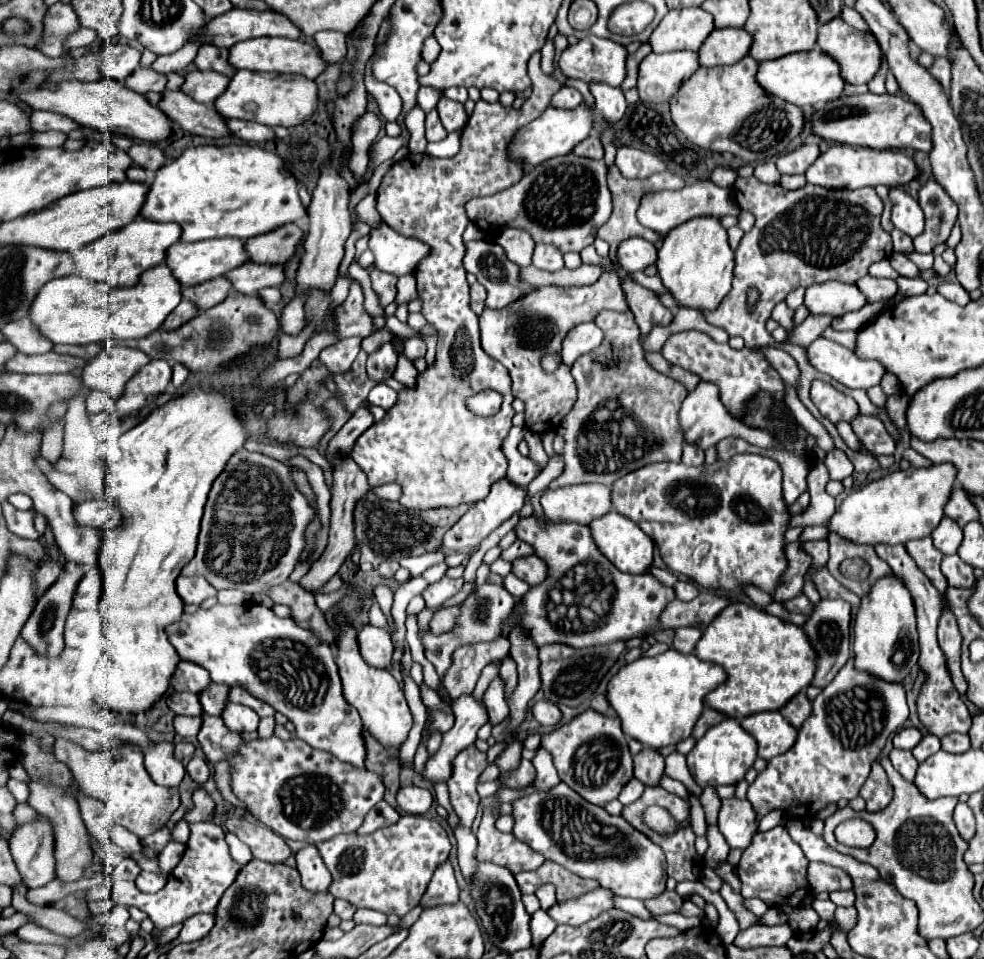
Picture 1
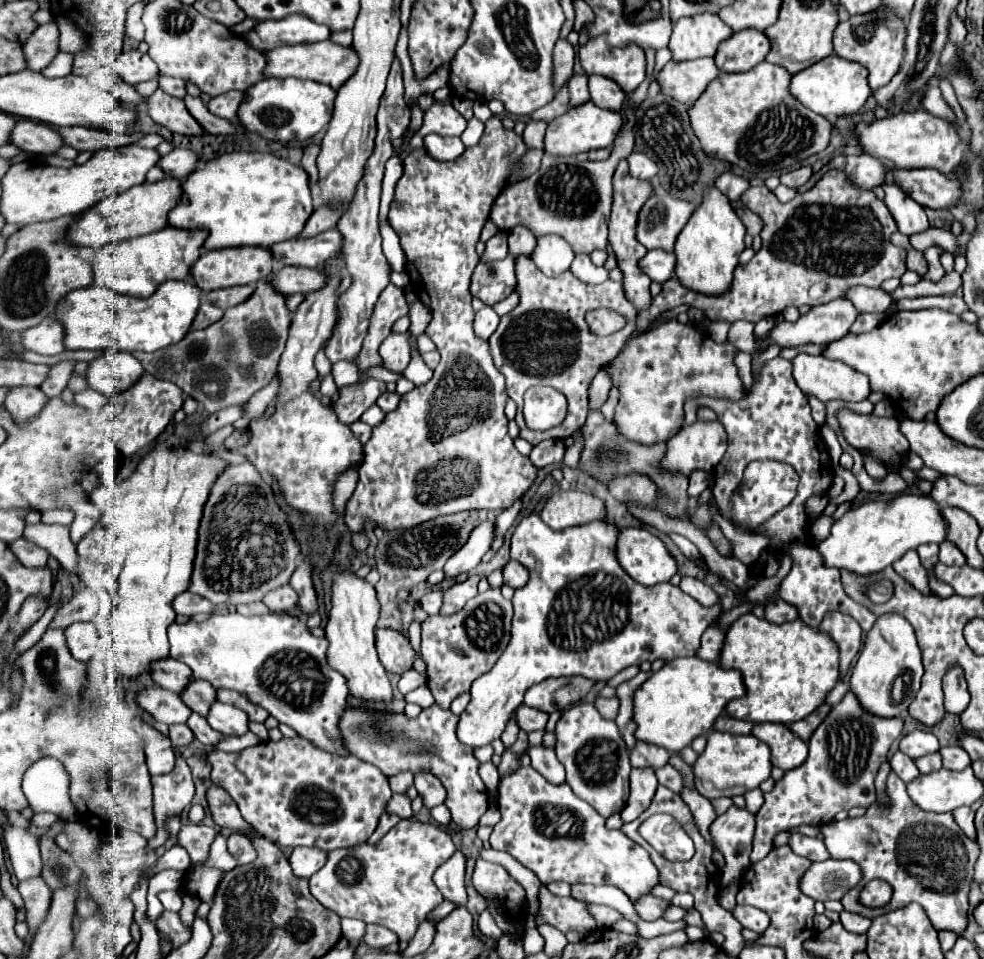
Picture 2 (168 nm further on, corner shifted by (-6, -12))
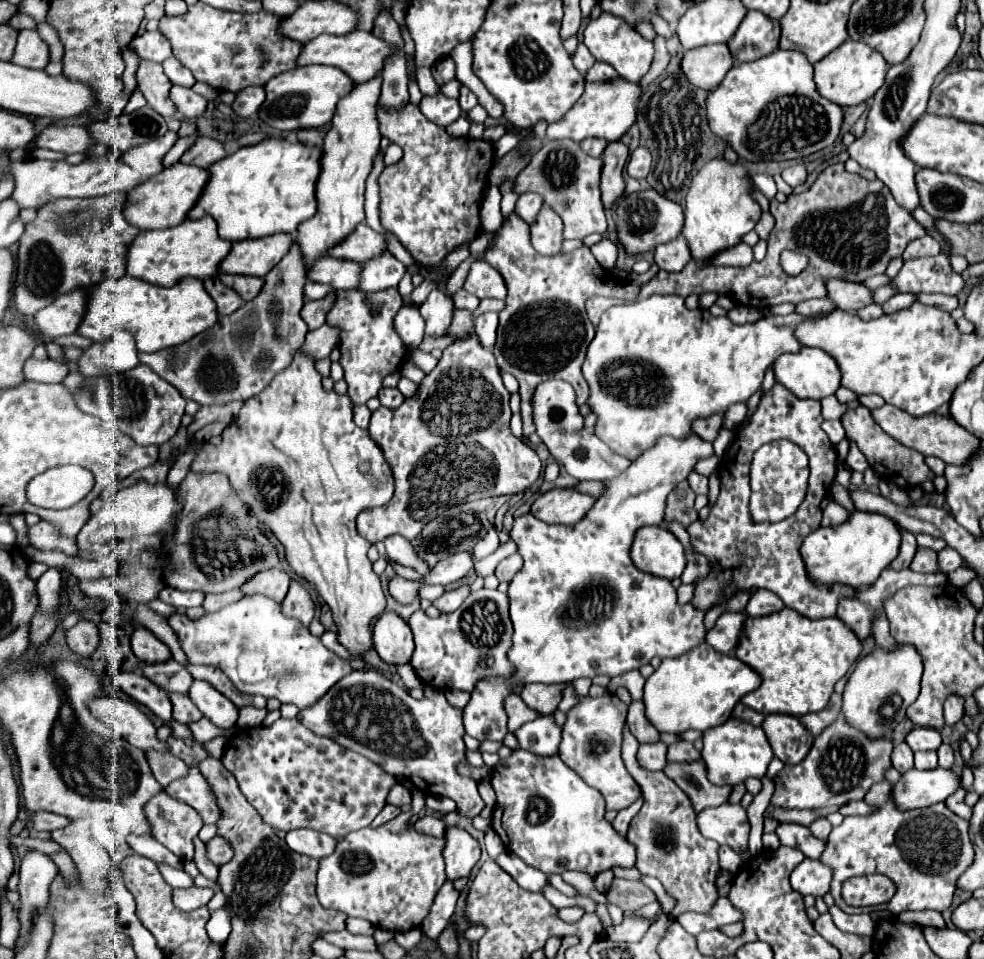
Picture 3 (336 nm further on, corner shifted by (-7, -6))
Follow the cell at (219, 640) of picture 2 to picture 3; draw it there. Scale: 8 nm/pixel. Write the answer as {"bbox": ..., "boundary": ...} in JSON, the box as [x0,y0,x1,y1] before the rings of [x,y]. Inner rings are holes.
{"bbox":[168,595,352,709],"boundary":[[[264,595],[242,597],[238,603],[216,613],[206,613],[200,619],[172,615],[168,623],[178,633],[190,663],[216,665],[242,693],[264,695],[266,699],[276,697],[300,709],[312,705],[352,671],[346,659],[328,651],[322,641],[310,635],[296,619],[282,615],[280,603]]]}

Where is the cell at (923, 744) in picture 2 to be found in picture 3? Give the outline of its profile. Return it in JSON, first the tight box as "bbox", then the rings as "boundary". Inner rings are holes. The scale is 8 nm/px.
{"bbox":[906,727,942,751],"boundary":[[[914,727],[906,735],[906,743],[910,745],[912,751],[928,751],[928,749],[938,749],[942,745],[940,733],[932,727]]]}

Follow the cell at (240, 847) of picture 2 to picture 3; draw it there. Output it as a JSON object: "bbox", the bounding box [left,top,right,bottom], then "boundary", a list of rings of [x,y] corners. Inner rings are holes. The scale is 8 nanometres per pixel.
{"bbox":[206,835,234,867],"boundary":[[[216,835],[214,839],[210,839],[210,841],[206,843],[206,855],[208,855],[208,859],[210,859],[216,867],[220,867],[220,865],[228,863],[234,853],[232,853],[232,847],[228,845],[228,841],[222,839],[220,835]]]}

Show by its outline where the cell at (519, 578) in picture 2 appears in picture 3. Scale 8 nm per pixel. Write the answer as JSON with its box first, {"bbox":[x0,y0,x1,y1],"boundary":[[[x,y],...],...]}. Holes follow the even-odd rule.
{"bbox":[494,553,522,581],"boundary":[[[514,553],[498,563],[494,575],[498,577],[498,581],[510,581],[516,575],[516,571],[520,571],[520,567],[522,567],[522,557],[518,553]]]}

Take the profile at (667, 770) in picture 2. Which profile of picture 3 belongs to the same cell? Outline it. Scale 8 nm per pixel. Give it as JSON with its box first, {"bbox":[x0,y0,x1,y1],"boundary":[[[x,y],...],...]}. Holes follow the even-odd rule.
{"bbox":[668,741,700,761],"boundary":[[[676,741],[676,743],[668,745],[668,761],[694,761],[698,757],[700,757],[700,753],[694,749],[692,743]]]}

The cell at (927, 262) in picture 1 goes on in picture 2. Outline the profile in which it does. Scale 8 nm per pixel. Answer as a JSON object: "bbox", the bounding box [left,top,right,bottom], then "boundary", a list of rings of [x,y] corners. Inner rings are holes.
{"bbox":[907,249,927,277],"boundary":[[[909,249],[907,251],[907,269],[919,273],[921,277],[927,273],[927,261],[925,261],[921,251],[917,251],[917,249]]]}

